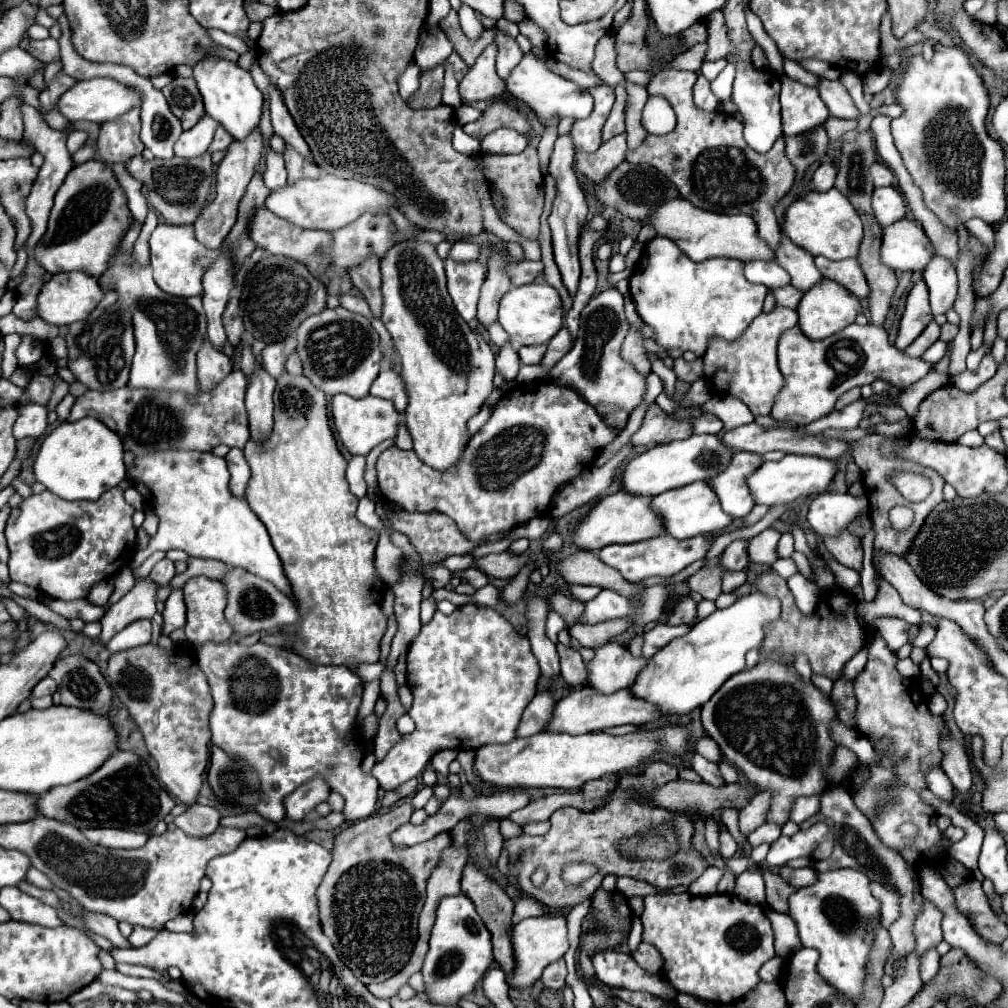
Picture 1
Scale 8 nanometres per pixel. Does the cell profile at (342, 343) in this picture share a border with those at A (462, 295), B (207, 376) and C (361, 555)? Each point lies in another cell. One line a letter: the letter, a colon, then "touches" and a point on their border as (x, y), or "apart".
A: apart
B: apart
C: touches (315, 385)

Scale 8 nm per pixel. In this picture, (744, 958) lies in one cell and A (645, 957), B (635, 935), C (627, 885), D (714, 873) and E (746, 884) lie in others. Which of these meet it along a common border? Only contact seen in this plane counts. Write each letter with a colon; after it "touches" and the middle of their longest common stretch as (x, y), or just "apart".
A: touches (658, 951)
B: touches (642, 929)
C: touches (652, 894)
D: touches (701, 895)
E: touches (748, 901)

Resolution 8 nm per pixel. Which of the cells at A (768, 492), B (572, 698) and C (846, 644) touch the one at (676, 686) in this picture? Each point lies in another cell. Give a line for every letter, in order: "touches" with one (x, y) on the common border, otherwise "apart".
A: apart
B: touches (646, 701)
C: touches (771, 621)

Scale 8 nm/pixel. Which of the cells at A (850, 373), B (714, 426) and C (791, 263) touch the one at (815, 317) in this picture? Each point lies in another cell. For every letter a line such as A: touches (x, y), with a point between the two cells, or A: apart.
A: touches (825, 337)
B: apart
C: touches (812, 286)

